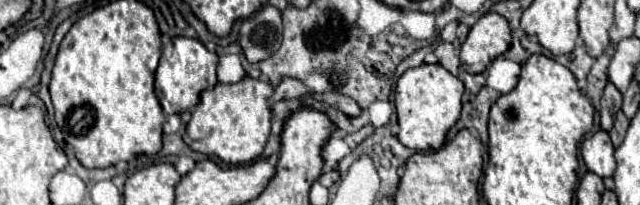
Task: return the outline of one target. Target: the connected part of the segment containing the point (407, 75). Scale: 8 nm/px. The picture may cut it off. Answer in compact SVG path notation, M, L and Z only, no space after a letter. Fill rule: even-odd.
M420 65L406 69L396 83L394 105L398 113L398 141L416 151L436 151L442 147L448 129L458 121L464 85L442 65Z

